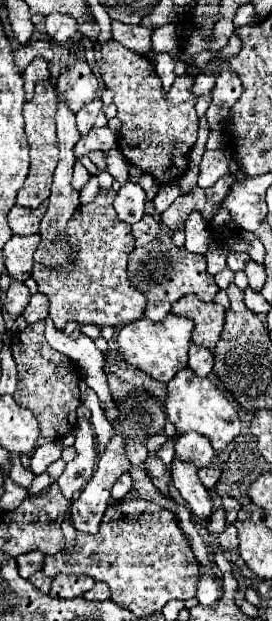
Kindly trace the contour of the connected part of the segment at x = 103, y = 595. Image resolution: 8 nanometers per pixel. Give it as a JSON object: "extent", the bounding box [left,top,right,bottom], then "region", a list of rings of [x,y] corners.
{"extent":[85,582,111,602],"region":[[[97,582],[87,594],[85,594],[85,600],[89,602],[101,602],[101,600],[107,600],[111,598],[111,592],[109,592],[109,586],[103,584],[103,582]]]}

